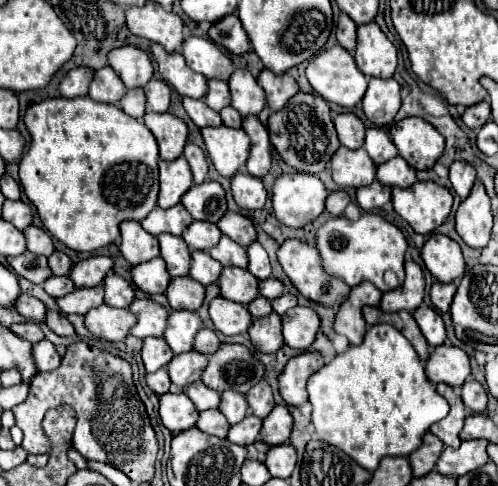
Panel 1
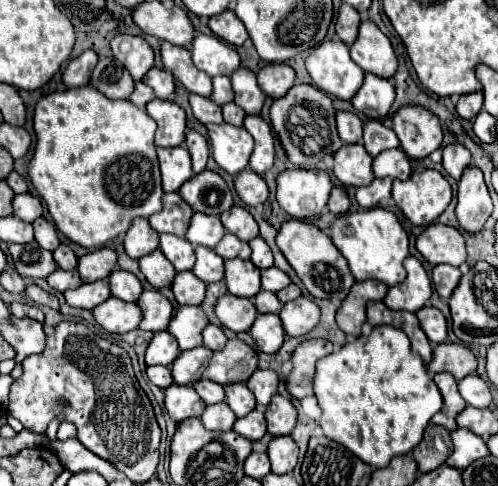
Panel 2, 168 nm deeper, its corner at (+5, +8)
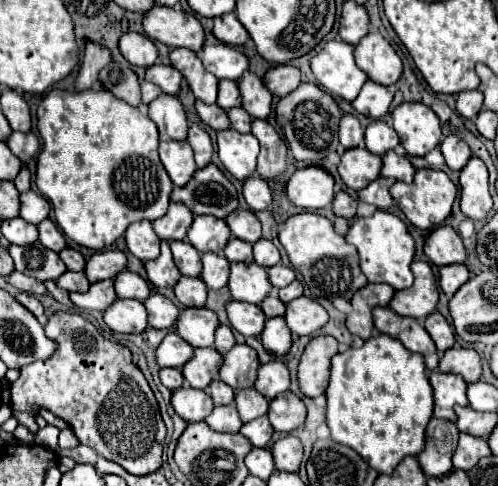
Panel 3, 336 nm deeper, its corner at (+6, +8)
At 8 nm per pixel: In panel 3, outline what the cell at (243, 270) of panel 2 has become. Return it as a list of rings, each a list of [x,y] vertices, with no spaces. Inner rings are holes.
[[[232,262],[228,288],[230,288],[232,300],[242,300],[250,304],[260,304],[272,290],[266,270],[254,262],[252,264]]]

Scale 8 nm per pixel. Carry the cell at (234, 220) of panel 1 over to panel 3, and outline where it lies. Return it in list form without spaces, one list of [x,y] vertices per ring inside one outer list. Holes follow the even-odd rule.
[[[238,208],[236,212],[232,212],[226,218],[226,224],[228,224],[232,236],[236,236],[240,240],[246,240],[250,244],[260,240],[260,220],[256,218],[256,214],[252,210]]]

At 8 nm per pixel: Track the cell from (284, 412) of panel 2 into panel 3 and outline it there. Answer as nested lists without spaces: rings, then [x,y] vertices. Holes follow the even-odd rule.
[[[282,392],[274,400],[270,400],[268,418],[270,418],[270,424],[272,424],[274,430],[278,430],[278,432],[292,432],[306,418],[304,402],[296,394],[292,394],[292,392]]]

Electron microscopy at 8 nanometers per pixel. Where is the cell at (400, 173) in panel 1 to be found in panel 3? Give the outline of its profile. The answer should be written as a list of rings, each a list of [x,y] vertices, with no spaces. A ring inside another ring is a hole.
[[[394,150],[386,152],[382,156],[382,170],[380,170],[380,176],[388,176],[388,178],[394,178],[394,180],[402,180],[406,184],[412,182],[414,178],[414,166],[410,164],[410,160],[402,154],[396,154]]]

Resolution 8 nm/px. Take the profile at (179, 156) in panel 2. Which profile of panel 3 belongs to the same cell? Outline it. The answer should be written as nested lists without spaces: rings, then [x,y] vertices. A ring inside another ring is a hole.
[[[162,140],[158,152],[160,152],[160,160],[162,160],[170,180],[174,182],[174,186],[184,186],[196,170],[190,144],[186,140],[182,140],[182,142]]]

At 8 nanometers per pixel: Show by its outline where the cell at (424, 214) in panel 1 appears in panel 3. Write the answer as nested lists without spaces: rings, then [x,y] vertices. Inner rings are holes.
[[[424,168],[414,174],[412,184],[406,184],[402,181],[396,181],[390,188],[392,198],[396,200],[398,208],[406,214],[406,218],[416,226],[416,228],[436,228],[438,224],[444,222],[444,218],[450,214],[454,198],[456,198],[456,186],[452,180],[442,172],[442,170],[432,170]]]

